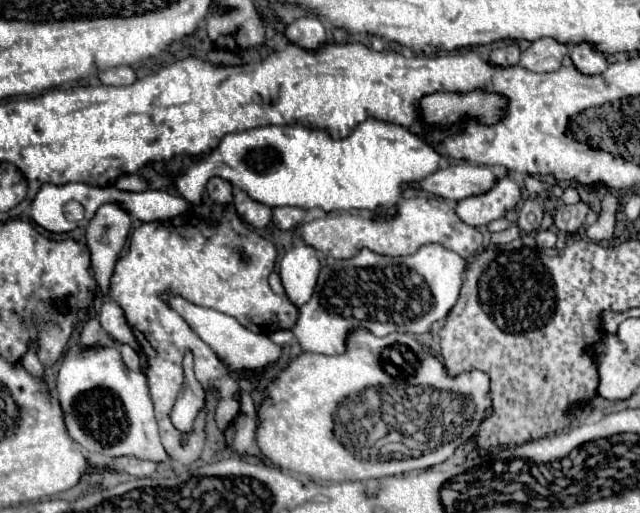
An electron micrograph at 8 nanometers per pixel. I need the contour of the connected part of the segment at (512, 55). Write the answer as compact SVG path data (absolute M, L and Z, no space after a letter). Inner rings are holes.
M507 45L507 47L495 49L489 55L489 61L487 63L495 65L495 67L511 67L511 65L517 65L519 63L519 55L521 55L521 51L515 45Z

